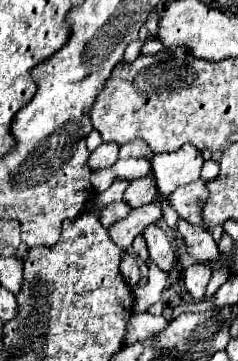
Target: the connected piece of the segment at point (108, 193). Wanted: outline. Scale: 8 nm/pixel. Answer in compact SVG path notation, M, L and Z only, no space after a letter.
M116 178L114 183L112 183L106 191L100 193L100 195L96 197L94 207L92 207L94 215L100 219L100 211L102 211L102 208L105 207L105 205L121 201L124 197L124 191L130 184L130 181Z

